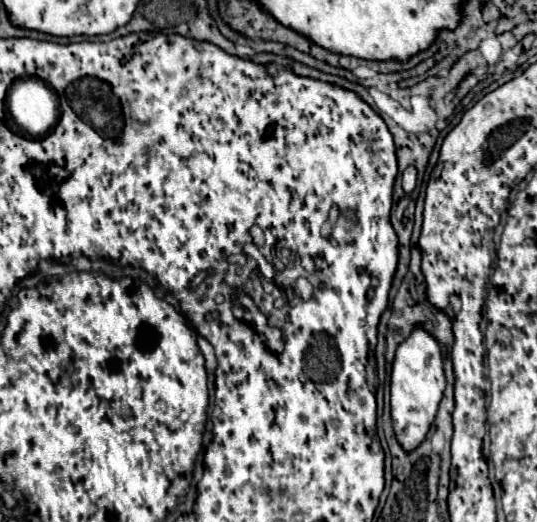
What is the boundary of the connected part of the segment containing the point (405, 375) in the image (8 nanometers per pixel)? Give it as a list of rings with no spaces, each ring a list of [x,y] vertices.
[[[417,327],[399,347],[391,371],[391,421],[395,437],[405,451],[413,451],[423,443],[445,389],[443,355],[439,343],[421,327]]]

